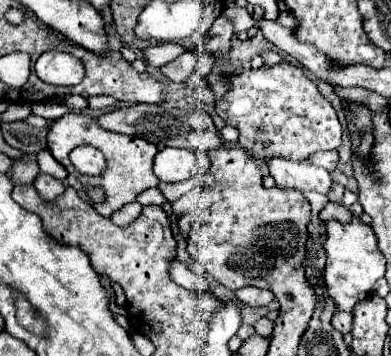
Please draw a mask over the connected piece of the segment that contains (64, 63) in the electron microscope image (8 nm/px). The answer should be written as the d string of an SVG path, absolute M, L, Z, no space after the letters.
M46 51L36 61L36 75L44 83L52 83L56 86L74 86L84 78L85 69L76 57L72 57L68 53Z

